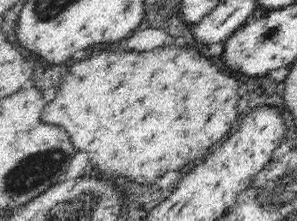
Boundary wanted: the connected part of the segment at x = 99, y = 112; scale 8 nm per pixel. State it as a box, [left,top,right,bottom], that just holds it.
[40,45,240,184]

